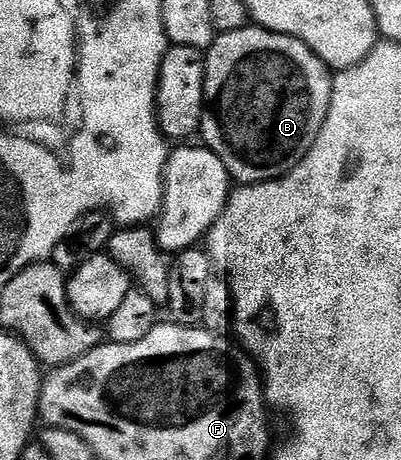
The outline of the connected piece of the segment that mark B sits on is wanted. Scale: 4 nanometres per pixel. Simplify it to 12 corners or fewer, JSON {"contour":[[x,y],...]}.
{"contour":[[260,26],[205,52],[199,136],[275,182],[327,118],[334,73]]}

